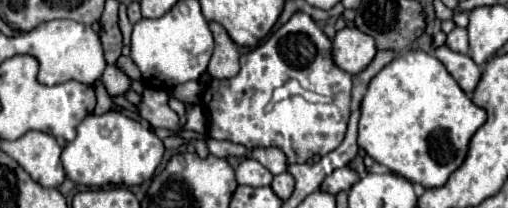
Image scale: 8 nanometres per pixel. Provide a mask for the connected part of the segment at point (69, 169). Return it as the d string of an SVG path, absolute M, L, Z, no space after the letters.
M109 111L105 115L89 115L79 123L77 137L65 145L61 153L61 163L65 175L87 187L103 185L141 185L151 179L163 157L163 141L151 133L143 123L129 119L121 113Z

